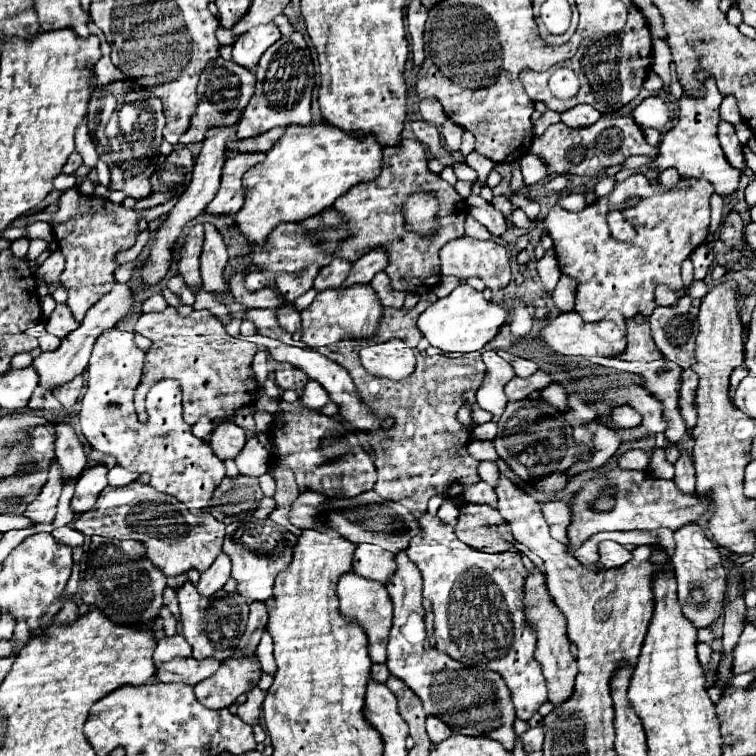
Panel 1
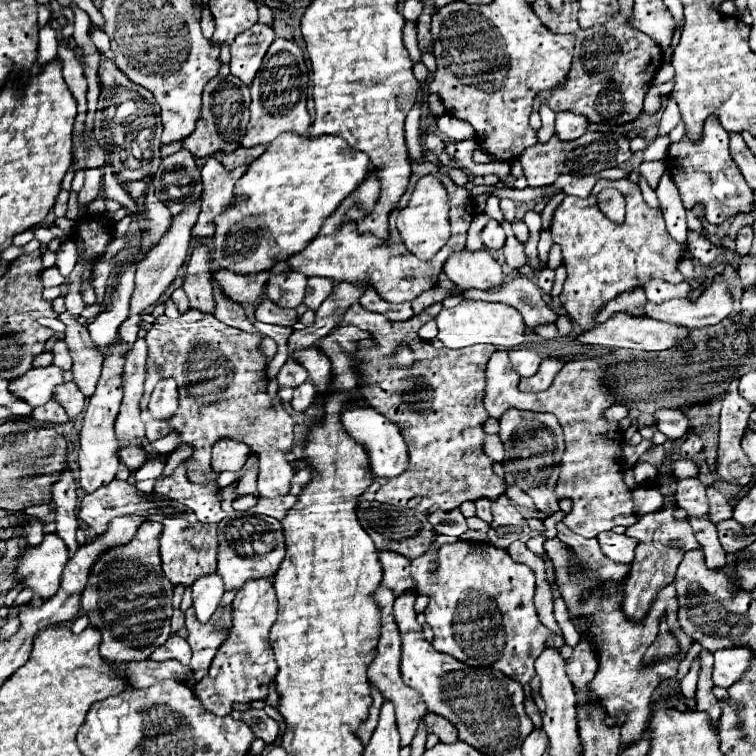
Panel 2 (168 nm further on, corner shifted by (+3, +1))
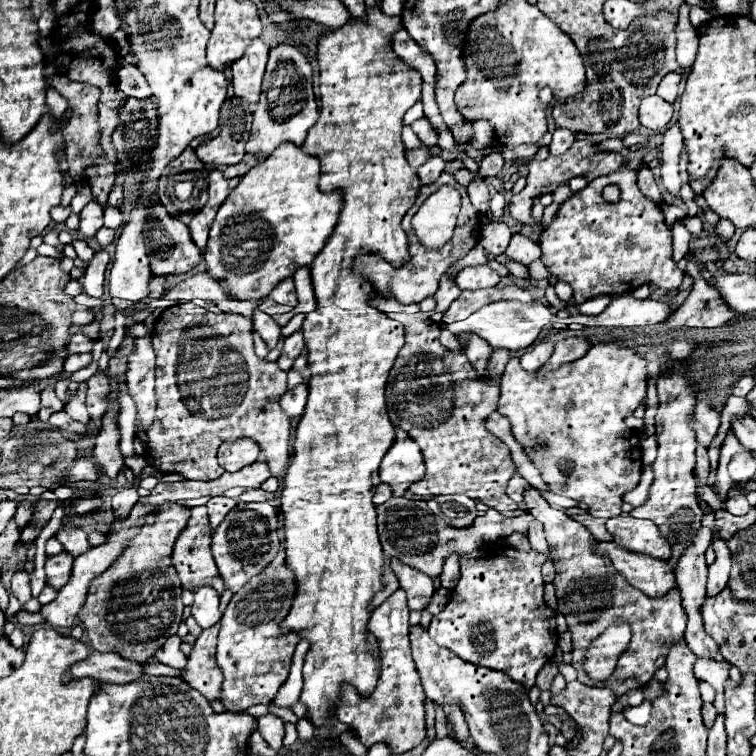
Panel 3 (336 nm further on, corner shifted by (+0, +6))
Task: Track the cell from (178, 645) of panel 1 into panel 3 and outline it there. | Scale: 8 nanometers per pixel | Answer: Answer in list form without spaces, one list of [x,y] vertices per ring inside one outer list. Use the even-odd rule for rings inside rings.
[[[171,636],[165,642],[165,646],[159,652],[155,652],[155,660],[161,662],[161,664],[167,664],[171,668],[183,670],[185,664],[187,664],[187,658],[183,656],[183,652],[181,652],[179,646],[181,646],[181,638],[179,636]]]

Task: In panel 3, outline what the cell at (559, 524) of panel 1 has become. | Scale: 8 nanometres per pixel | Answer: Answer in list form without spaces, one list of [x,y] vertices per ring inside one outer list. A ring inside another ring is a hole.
[[[597,542],[595,548],[599,556],[611,558],[615,570],[621,572],[631,586],[635,586],[651,598],[663,596],[671,588],[677,588],[675,568],[671,568],[665,560],[627,552],[623,546],[615,542]]]

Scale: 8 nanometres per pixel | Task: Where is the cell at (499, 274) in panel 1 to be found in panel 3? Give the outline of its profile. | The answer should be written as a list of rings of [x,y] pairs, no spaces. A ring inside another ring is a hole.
[[[473,266],[473,268],[463,268],[457,278],[457,286],[461,290],[479,290],[479,288],[493,288],[501,282],[501,276],[493,272],[489,266]]]

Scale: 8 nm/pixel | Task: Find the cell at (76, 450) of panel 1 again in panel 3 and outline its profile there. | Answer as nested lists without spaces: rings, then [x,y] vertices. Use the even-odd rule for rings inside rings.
[[[65,522],[55,538],[63,544],[63,548],[71,556],[81,556],[83,552],[87,552],[91,548],[91,544],[87,540],[87,532],[83,528],[75,528],[71,522]]]

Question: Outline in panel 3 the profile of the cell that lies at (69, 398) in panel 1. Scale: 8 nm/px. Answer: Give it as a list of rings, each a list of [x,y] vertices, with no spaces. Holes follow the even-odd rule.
[[[85,382],[79,384],[79,392],[75,396],[71,396],[71,402],[65,406],[65,412],[77,420],[77,422],[83,422],[87,424],[89,422],[89,414],[87,414],[87,408],[85,408],[85,397],[87,392],[87,384]]]

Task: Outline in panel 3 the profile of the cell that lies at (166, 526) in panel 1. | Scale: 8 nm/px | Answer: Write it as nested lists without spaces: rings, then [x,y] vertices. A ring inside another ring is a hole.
[[[205,506],[193,508],[193,514],[191,514],[191,520],[189,520],[187,528],[181,532],[179,540],[175,542],[175,550],[173,550],[171,560],[173,560],[173,566],[175,566],[177,574],[179,574],[181,586],[185,590],[195,592],[201,586],[211,586],[219,594],[225,592],[223,580],[221,580],[221,576],[219,576],[219,572],[215,568],[215,560],[211,556],[211,526],[209,526],[209,520],[207,520],[207,508]]]

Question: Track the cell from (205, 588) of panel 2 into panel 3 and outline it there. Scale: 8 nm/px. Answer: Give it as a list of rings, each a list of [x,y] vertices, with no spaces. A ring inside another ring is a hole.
[[[199,588],[195,592],[195,602],[191,608],[193,618],[197,620],[197,624],[205,630],[211,628],[213,624],[219,622],[221,612],[219,612],[219,594],[213,588]]]

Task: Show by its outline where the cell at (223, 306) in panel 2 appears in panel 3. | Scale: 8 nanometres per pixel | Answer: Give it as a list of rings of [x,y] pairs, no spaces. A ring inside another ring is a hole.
[[[255,310],[253,326],[255,326],[255,330],[259,332],[259,336],[263,338],[263,342],[267,344],[267,348],[273,350],[273,348],[277,346],[279,338],[281,338],[281,328],[275,324],[275,320],[273,320],[269,314],[265,314],[265,312],[261,312],[261,310]]]

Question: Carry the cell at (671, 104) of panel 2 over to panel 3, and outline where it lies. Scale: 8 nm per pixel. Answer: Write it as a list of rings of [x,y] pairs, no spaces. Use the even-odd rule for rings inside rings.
[[[671,126],[661,144],[661,182],[669,194],[681,198],[683,180],[679,176],[679,154],[683,150],[683,136],[679,126]]]

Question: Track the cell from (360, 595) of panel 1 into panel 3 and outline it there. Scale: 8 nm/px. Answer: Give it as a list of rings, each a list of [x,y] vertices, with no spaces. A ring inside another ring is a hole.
[[[397,590],[373,612],[369,620],[369,632],[373,632],[379,640],[379,652],[383,658],[379,682],[367,698],[362,698],[354,687],[344,685],[342,692],[339,692],[337,708],[337,720],[347,724],[351,732],[355,732],[355,736],[361,740],[361,744],[371,748],[373,744],[383,742],[391,748],[393,754],[403,754],[425,740],[425,692],[411,658],[407,618],[409,608],[403,590]]]

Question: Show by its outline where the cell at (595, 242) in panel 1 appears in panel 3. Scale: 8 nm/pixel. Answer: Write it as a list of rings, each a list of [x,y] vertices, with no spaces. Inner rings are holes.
[[[623,166],[609,176],[595,178],[593,182],[587,184],[585,190],[567,198],[561,204],[555,220],[547,228],[543,228],[543,232],[539,236],[539,246],[543,252],[541,260],[547,266],[547,270],[553,276],[557,276],[557,280],[567,282],[573,288],[575,304],[583,304],[585,300],[601,296],[601,294],[621,296],[643,284],[655,284],[659,288],[677,290],[683,280],[683,272],[673,262],[671,230],[663,220],[663,212],[655,202],[651,202],[649,198],[645,198],[641,194],[641,190],[637,186],[637,172],[631,170],[629,166]],[[607,184],[619,186],[619,190],[621,190],[619,202],[611,204],[611,202],[603,200],[603,188]]]

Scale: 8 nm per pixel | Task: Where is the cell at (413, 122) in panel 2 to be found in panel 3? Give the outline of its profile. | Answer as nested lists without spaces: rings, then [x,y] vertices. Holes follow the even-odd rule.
[[[431,156],[423,166],[417,168],[417,174],[419,174],[419,178],[421,178],[423,184],[433,184],[433,182],[441,176],[443,168],[445,168],[443,158],[439,158],[439,156]]]

